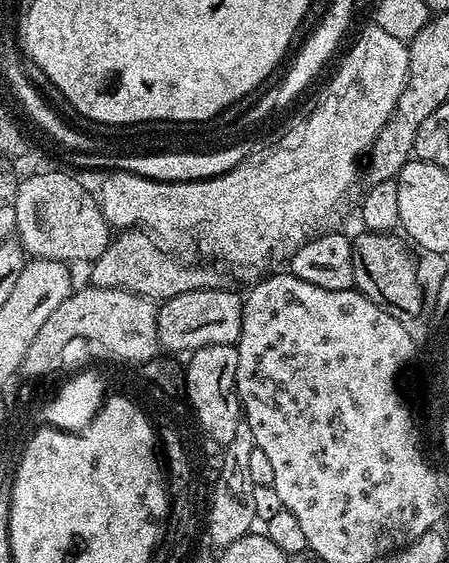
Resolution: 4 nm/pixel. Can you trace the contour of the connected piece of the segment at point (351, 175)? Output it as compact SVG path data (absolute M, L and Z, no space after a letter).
M369 24L365 35L346 52L341 67L326 84L317 107L298 126L291 127L270 154L263 155L258 162L240 162L226 174L205 178L201 182L160 182L142 174L133 174L130 170L118 170L108 175L110 178L102 184L101 194L99 190L103 216L110 227L144 228L166 247L198 250L205 257L202 259L218 258L237 270L257 274L253 276L280 271L304 242L316 238L336 216L353 181L359 178L357 161L360 158L362 161L373 147L383 124L387 124L392 116L408 79L408 45L383 32L376 24Z

